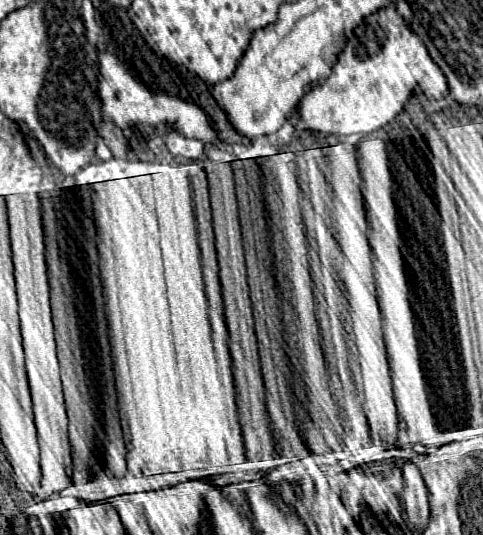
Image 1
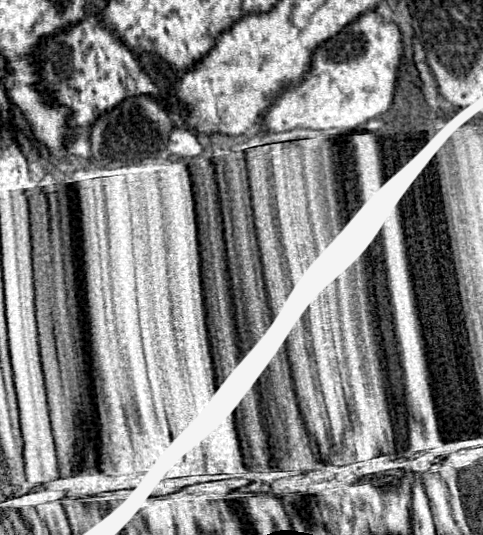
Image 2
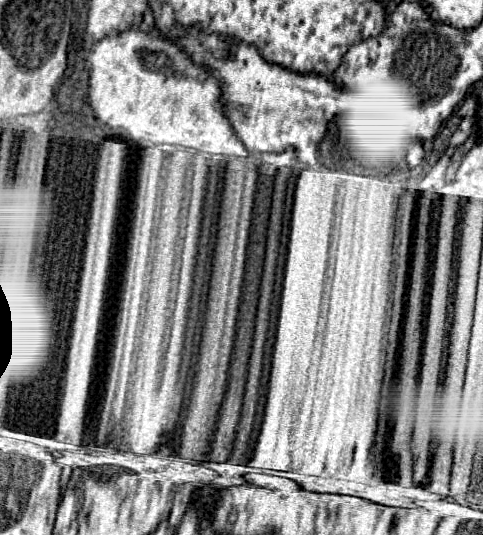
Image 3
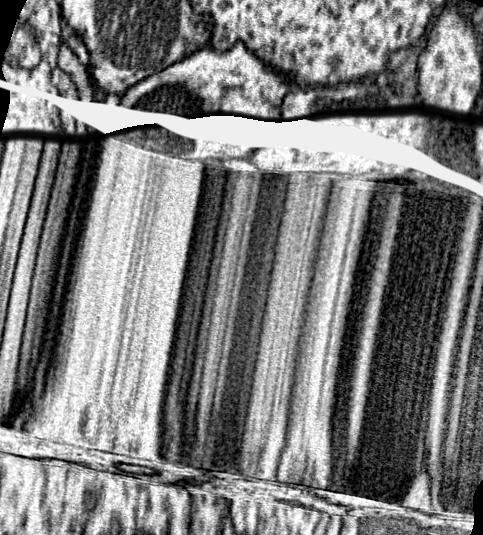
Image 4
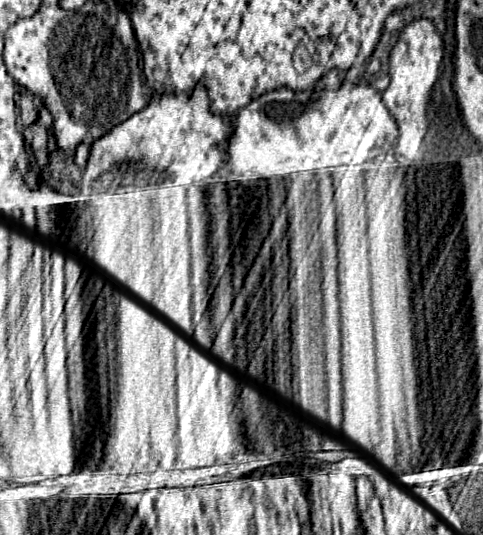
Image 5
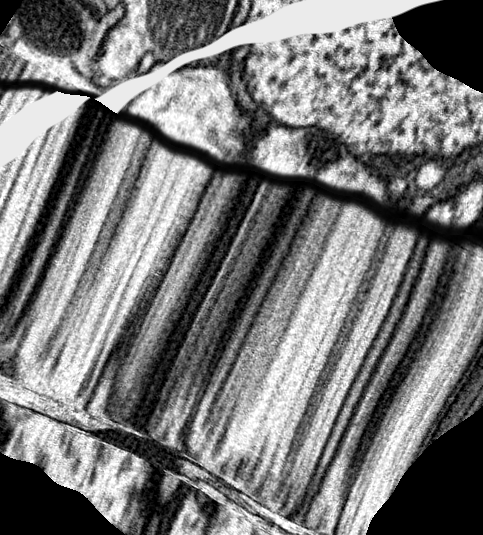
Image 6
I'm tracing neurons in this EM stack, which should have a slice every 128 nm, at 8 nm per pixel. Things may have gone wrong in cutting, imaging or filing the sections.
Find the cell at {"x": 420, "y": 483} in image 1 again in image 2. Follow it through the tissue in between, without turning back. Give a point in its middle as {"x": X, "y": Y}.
{"x": 424, "y": 531}

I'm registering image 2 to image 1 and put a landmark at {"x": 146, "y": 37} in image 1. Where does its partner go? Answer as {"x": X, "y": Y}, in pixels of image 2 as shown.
{"x": 136, "y": 27}

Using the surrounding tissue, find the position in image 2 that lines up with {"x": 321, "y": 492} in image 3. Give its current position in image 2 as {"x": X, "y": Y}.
{"x": 165, "y": 496}

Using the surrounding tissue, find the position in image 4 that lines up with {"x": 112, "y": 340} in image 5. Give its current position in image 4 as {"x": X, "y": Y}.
{"x": 53, "y": 300}

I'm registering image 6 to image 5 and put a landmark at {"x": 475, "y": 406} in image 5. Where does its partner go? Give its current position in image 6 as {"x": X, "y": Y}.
{"x": 366, "y": 482}

